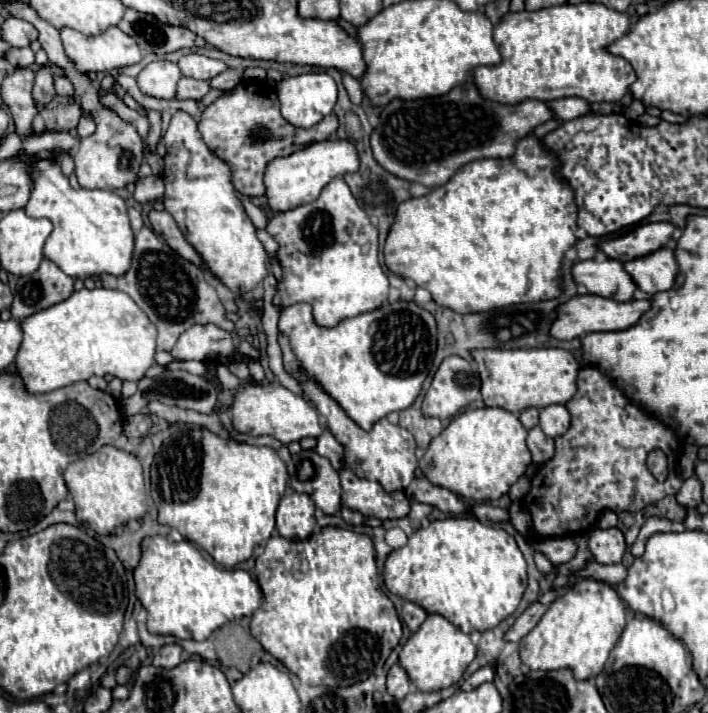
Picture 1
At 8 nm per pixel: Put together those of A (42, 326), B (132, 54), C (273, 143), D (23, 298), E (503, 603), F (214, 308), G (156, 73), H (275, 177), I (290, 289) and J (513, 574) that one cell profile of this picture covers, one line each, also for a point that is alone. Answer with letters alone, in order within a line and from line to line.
A
B
C
D
E J
F
G
H
I

